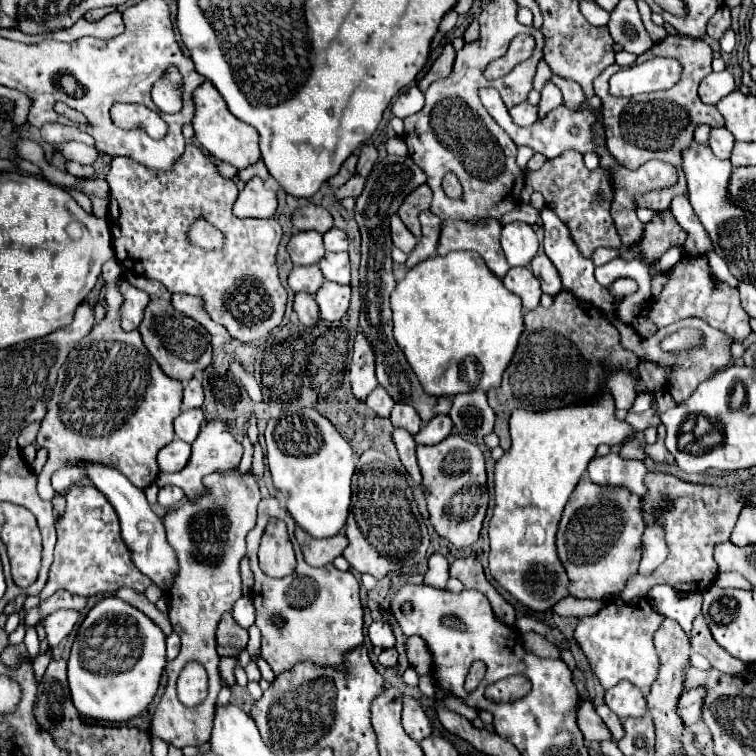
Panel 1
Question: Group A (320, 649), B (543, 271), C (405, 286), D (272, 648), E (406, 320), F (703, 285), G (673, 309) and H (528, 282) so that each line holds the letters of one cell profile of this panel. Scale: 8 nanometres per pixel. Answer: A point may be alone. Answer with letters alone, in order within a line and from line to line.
A D
B
C E
F G
H

